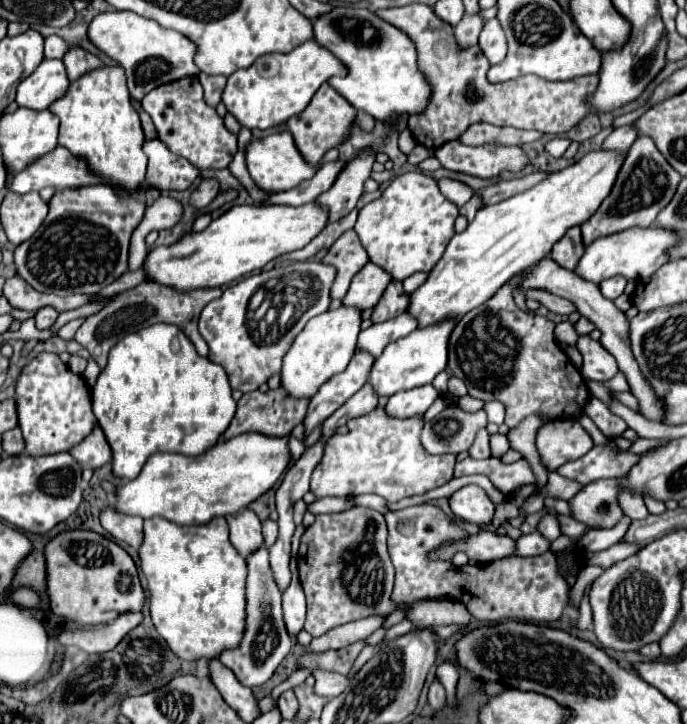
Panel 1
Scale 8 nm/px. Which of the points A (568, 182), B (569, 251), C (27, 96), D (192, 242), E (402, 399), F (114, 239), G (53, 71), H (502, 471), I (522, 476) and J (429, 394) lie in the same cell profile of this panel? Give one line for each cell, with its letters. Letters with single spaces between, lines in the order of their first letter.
A
B
C G
D
E J
F
H I

